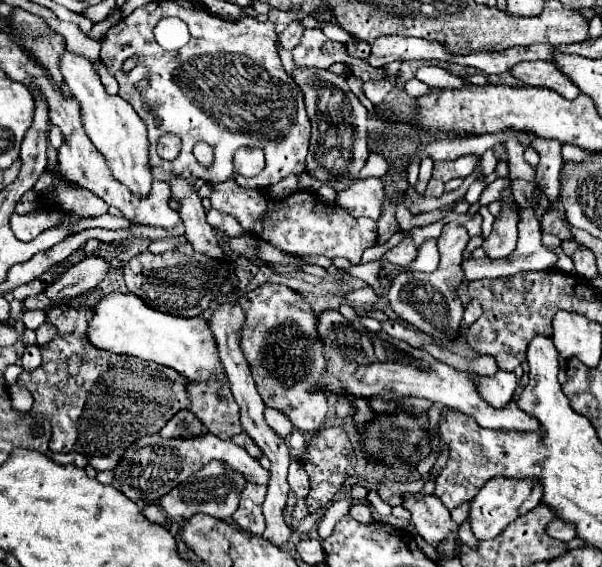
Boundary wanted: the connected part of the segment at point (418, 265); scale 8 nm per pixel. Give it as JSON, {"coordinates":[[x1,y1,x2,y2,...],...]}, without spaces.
{"coordinates":[[435,239,425,241,417,251,417,259,405,269,409,269,409,271,427,271,427,273,435,271,435,267,439,265,439,251,437,251,435,243,437,243]]}

